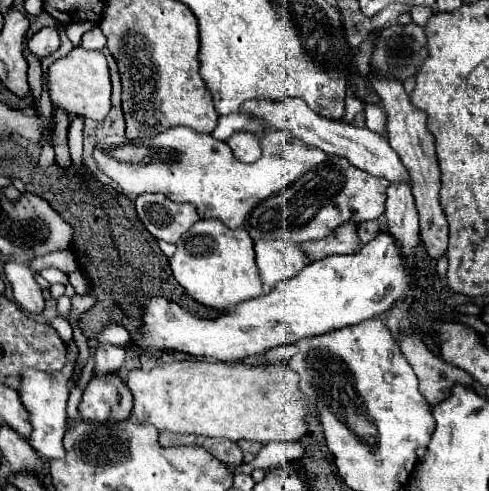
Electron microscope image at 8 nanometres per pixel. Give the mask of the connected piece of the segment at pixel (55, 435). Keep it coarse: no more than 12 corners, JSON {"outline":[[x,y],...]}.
{"outline":[[78,348],[58,374],[22,370],[30,446],[46,460],[66,456],[66,382]]}

